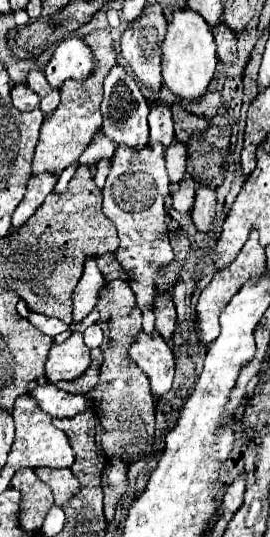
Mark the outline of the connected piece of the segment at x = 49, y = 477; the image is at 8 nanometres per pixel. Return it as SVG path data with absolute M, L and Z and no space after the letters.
M39 467L39 469L35 469L35 473L43 483L47 483L51 487L57 507L63 507L71 497L75 497L79 493L79 481L71 473L71 469Z

